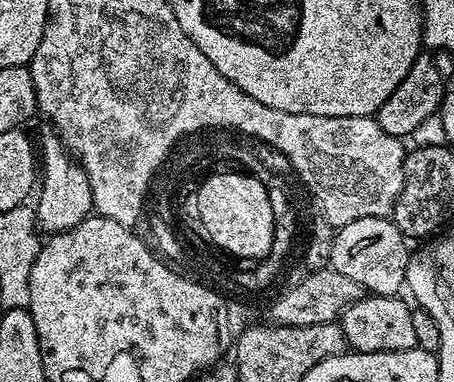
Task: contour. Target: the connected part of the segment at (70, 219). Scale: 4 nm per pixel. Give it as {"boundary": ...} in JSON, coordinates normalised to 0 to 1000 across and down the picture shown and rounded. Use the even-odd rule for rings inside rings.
{"boundary":[[[99,330],[90,346],[90,366],[86,356],[86,408],[95,421],[95,453],[77,513],[81,594],[99,613],[143,607],[183,581],[205,555],[200,476],[115,332]]]}

